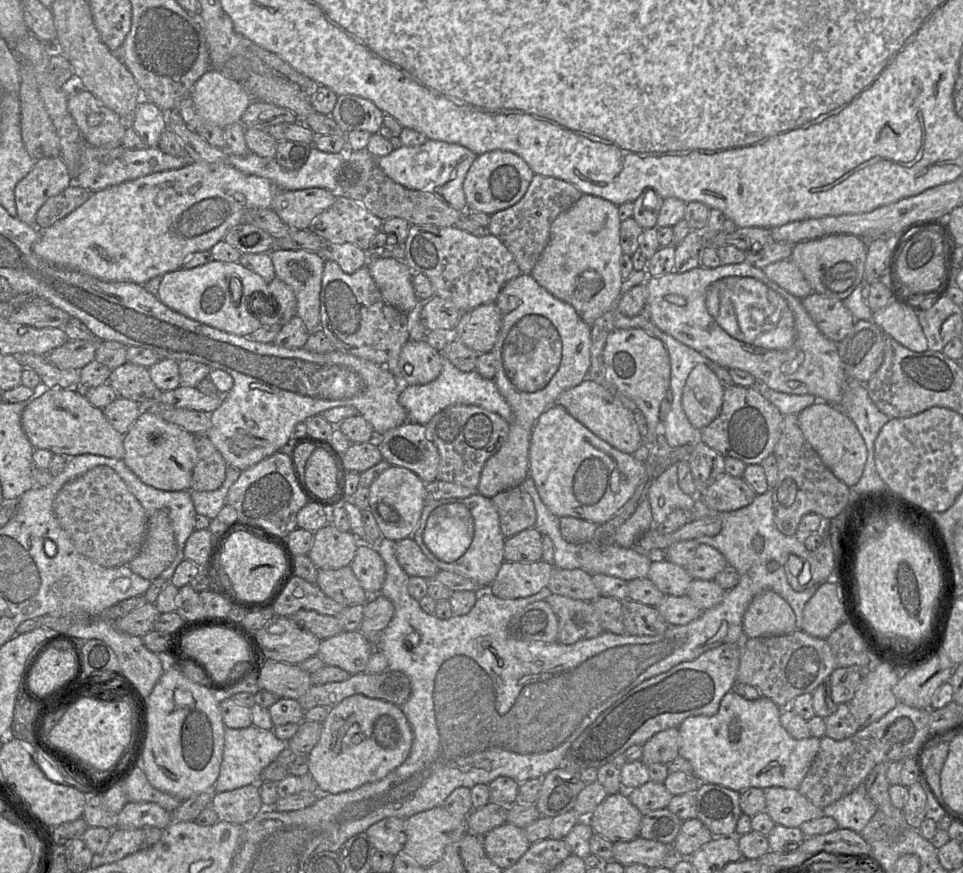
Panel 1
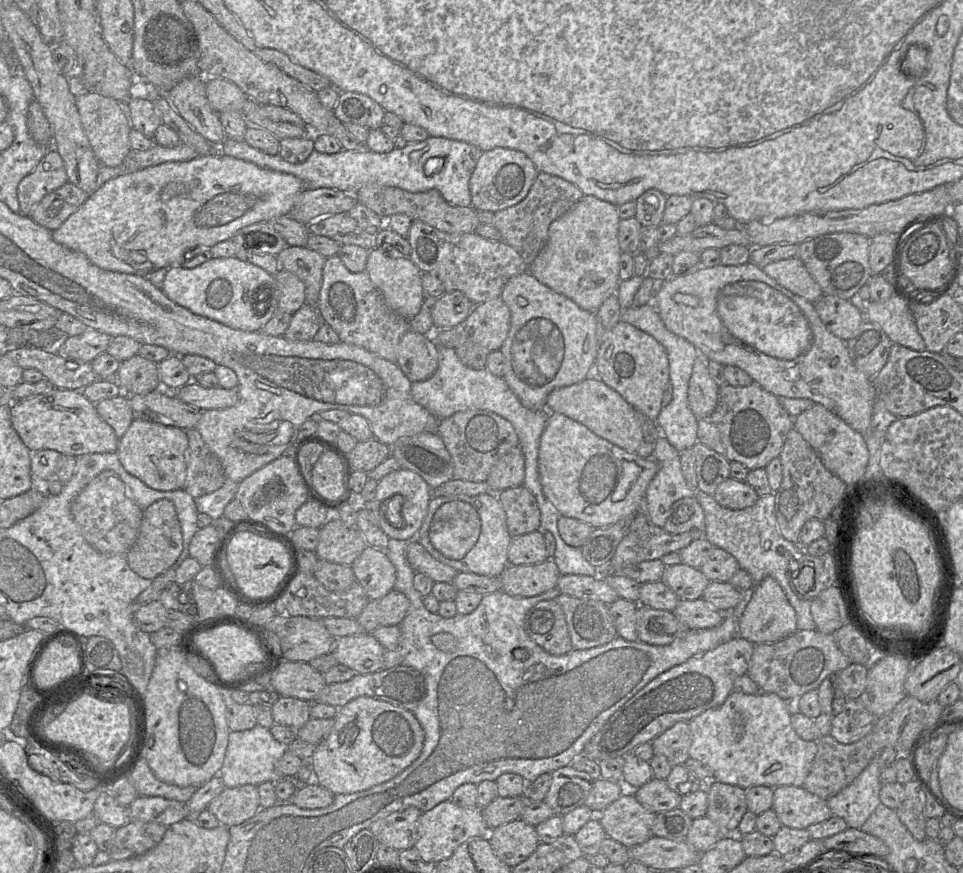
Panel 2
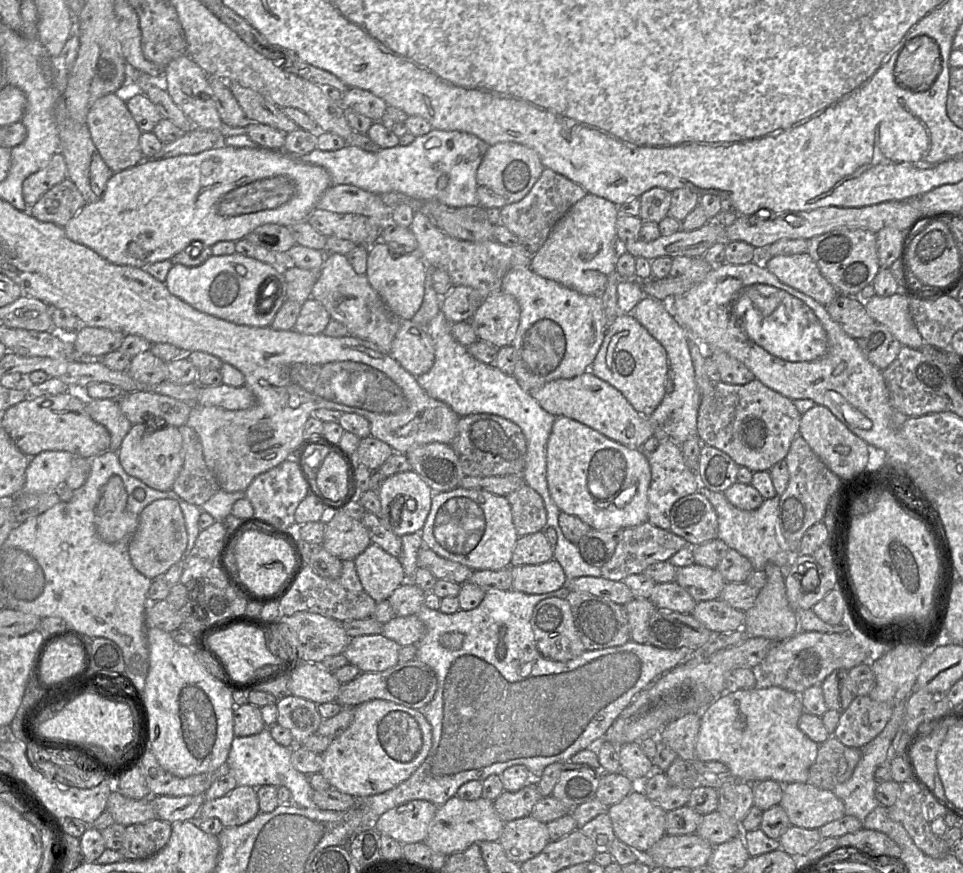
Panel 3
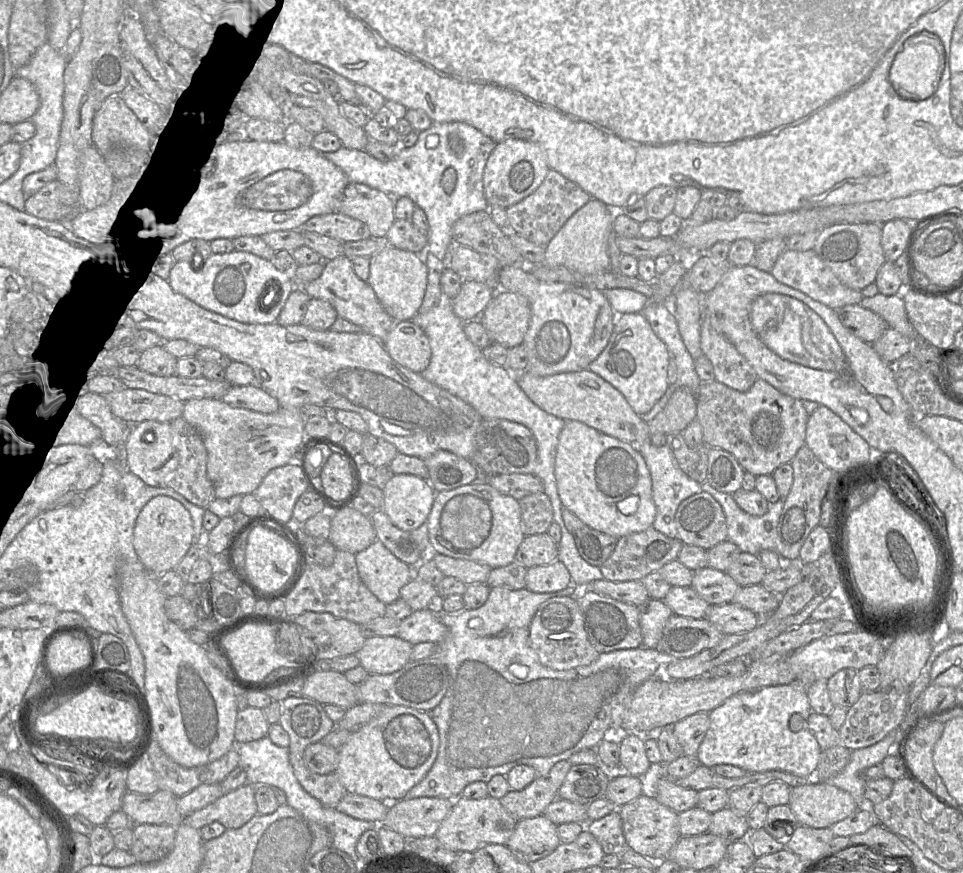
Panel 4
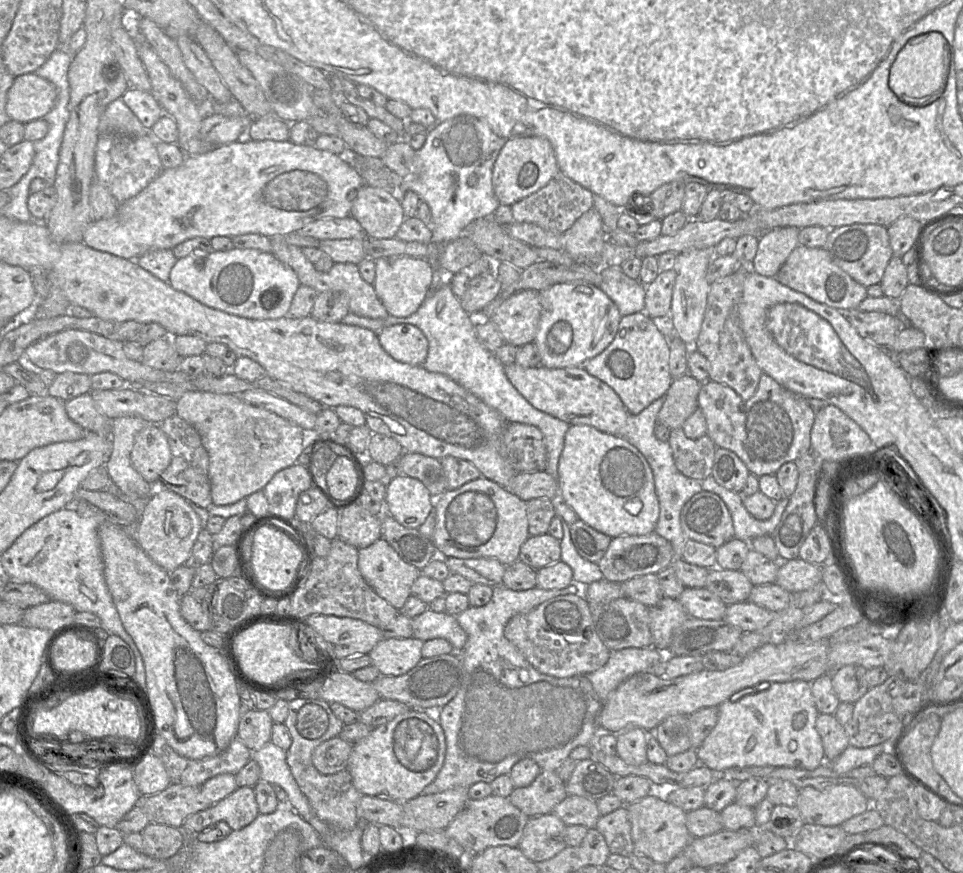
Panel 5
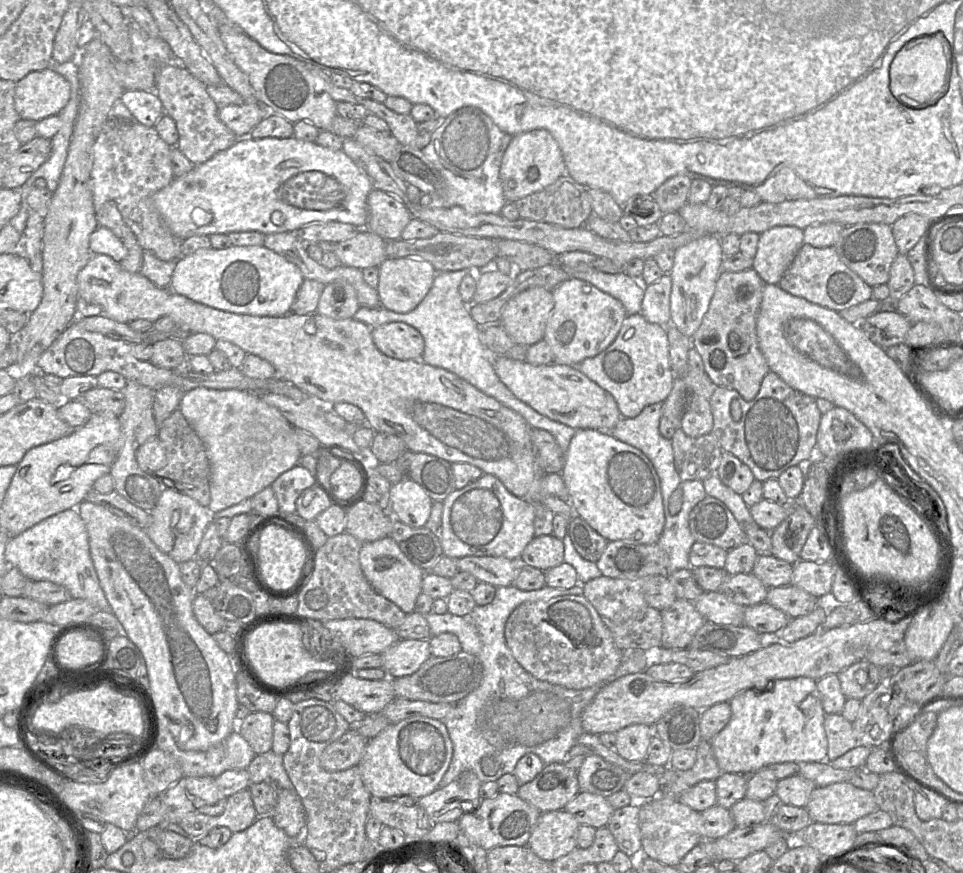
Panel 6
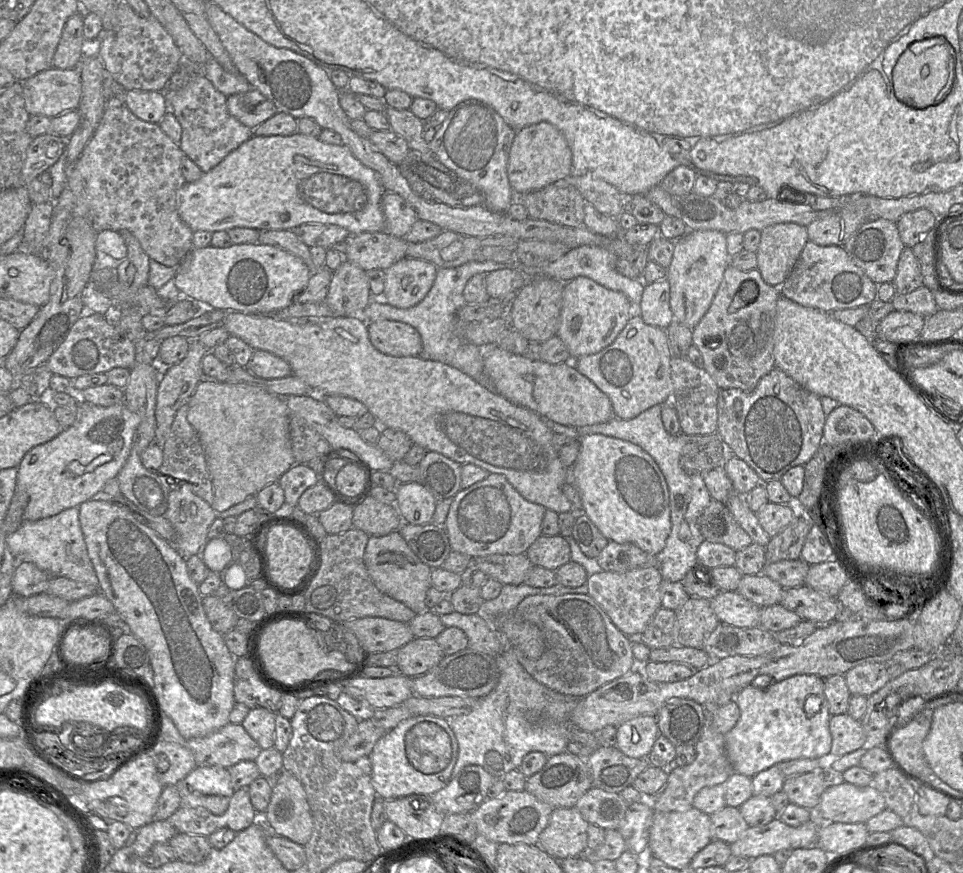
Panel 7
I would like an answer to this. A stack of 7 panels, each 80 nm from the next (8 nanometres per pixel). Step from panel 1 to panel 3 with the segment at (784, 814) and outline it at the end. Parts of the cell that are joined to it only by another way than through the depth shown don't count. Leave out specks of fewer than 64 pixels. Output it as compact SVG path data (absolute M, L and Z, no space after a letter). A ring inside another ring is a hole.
M808 782L784 784L779 805L785 810L791 825L807 829L818 829L826 823L845 815L843 801L832 790L818 788Z

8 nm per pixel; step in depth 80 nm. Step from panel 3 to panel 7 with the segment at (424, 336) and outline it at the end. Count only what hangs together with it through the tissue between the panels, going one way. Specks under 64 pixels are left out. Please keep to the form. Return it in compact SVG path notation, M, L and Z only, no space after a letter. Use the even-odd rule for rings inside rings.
M396 320L367 322L369 339L380 352L397 357L422 354L422 339L416 328Z

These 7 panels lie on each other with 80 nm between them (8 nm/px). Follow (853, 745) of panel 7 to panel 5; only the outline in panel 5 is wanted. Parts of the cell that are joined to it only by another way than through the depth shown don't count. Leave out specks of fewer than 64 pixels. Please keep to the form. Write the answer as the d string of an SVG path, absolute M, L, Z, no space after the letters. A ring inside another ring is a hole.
M819 714L816 730L822 740L825 761L835 760L849 746L844 725L832 714Z

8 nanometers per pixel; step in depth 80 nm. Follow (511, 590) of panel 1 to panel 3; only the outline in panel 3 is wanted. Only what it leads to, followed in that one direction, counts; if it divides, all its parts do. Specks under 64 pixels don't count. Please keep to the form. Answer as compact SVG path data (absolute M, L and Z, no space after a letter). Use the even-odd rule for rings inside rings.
M554 558L541 564L513 566L512 589L527 594L544 594L564 587L568 579Z

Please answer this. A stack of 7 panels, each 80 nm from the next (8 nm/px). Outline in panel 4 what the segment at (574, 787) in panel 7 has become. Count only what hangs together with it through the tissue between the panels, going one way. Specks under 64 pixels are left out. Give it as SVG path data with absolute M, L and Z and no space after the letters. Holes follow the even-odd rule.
M538 776L524 789L510 790L499 801L519 821L542 815L545 808L557 798L558 788L548 777Z

